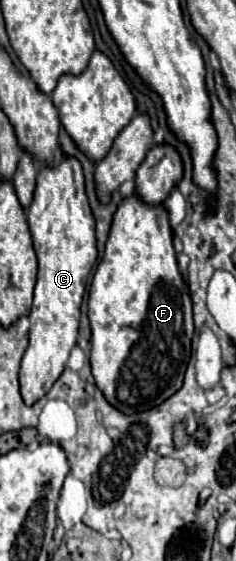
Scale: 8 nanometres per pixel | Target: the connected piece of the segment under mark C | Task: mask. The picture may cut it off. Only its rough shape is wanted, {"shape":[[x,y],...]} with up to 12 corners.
{"shape":[[75,156],[39,168],[39,258],[21,360],[33,404],[65,370],[97,262]]}

